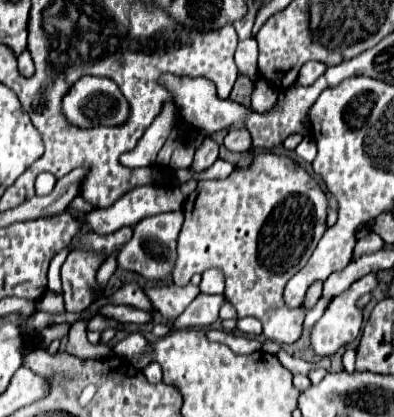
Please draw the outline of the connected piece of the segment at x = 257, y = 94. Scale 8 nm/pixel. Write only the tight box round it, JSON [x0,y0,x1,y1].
[251,77,278,113]

